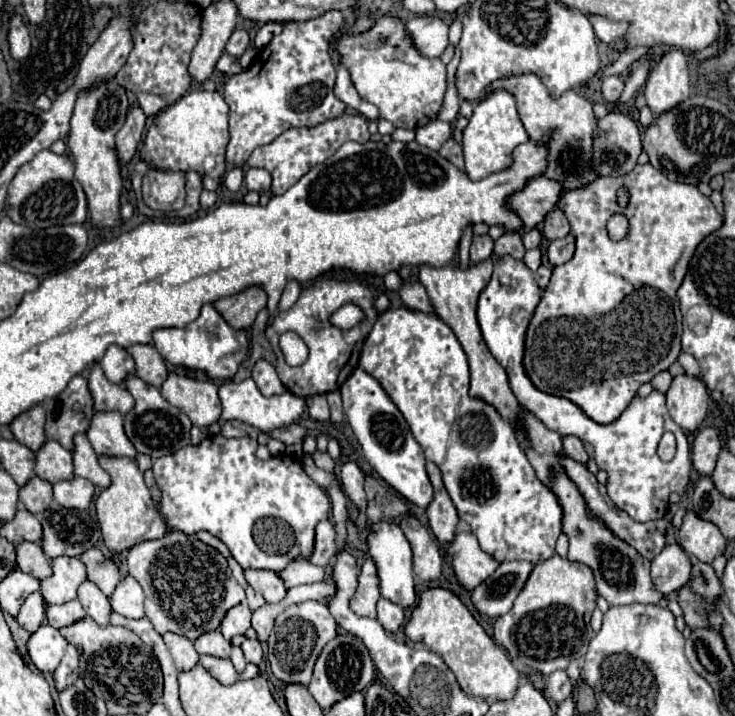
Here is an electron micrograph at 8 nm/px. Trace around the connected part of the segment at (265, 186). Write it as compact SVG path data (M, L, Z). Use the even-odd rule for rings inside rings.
M250 167L244 175L244 183L250 191L258 191L258 193L266 193L270 189L272 177L266 169L258 169L258 167Z

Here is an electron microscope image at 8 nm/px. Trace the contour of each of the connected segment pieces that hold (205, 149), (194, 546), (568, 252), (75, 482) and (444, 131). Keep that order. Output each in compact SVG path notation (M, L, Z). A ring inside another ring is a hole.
M194 89L180 97L174 105L162 109L154 123L150 125L140 155L146 163L158 167L160 171L196 171L200 175L210 175L220 179L224 175L224 153L228 145L228 105L216 91ZM212 155L216 165L212 171L202 167L204 157Z
M170 529L162 539L136 543L128 551L126 561L130 575L136 577L144 589L146 617L160 635L172 631L194 641L202 633L218 629L226 611L246 599L226 559L216 549L198 541L196 535Z
M566 235L562 239L556 239L548 247L548 259L552 265L564 265L574 255L574 235Z
M74 475L74 479L64 479L54 483L54 501L62 507L88 509L92 495L94 495L94 485L78 475Z
M434 119L428 125L416 129L416 141L428 149L434 149L434 151L438 151L442 147L442 143L450 137L452 137L450 125L440 119Z

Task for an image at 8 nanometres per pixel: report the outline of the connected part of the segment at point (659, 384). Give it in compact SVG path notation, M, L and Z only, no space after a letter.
M662 371L662 373L654 375L654 379L652 379L650 383L652 383L652 387L654 387L654 389L658 389L658 391L666 393L666 391L668 391L668 387L670 387L670 383L672 383L672 375L670 375L668 371Z

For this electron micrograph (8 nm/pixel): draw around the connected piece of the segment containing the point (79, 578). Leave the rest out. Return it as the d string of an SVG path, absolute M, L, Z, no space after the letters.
M78 557L52 559L52 575L40 579L40 593L46 603L66 603L76 597L78 585L86 581L86 567Z

